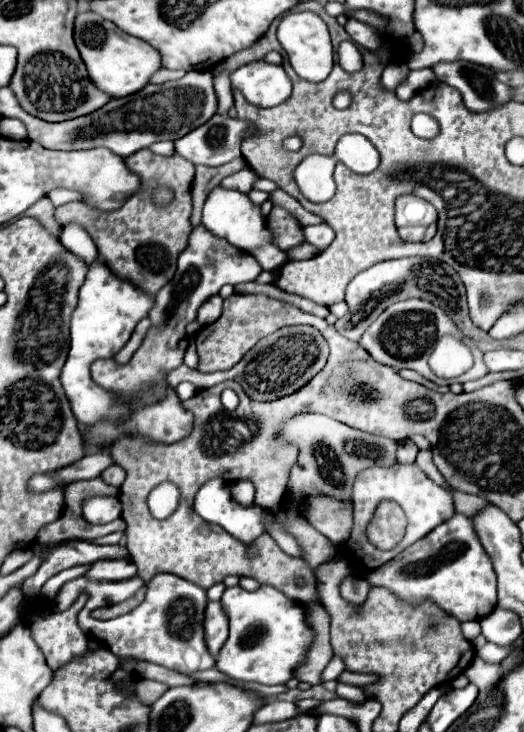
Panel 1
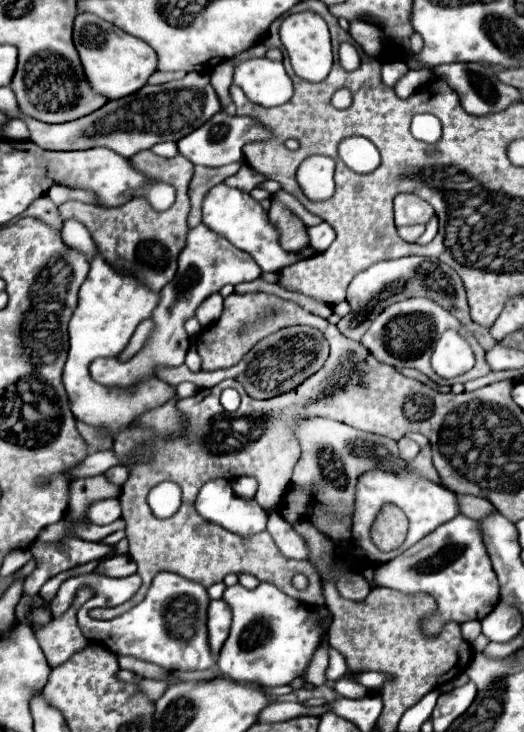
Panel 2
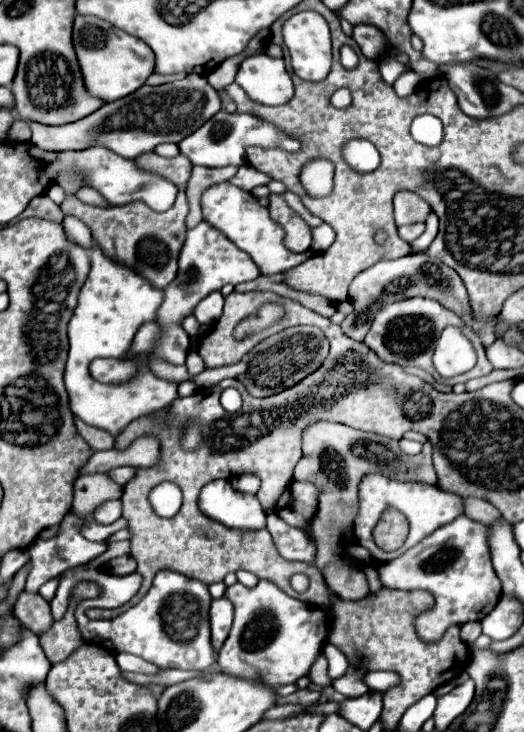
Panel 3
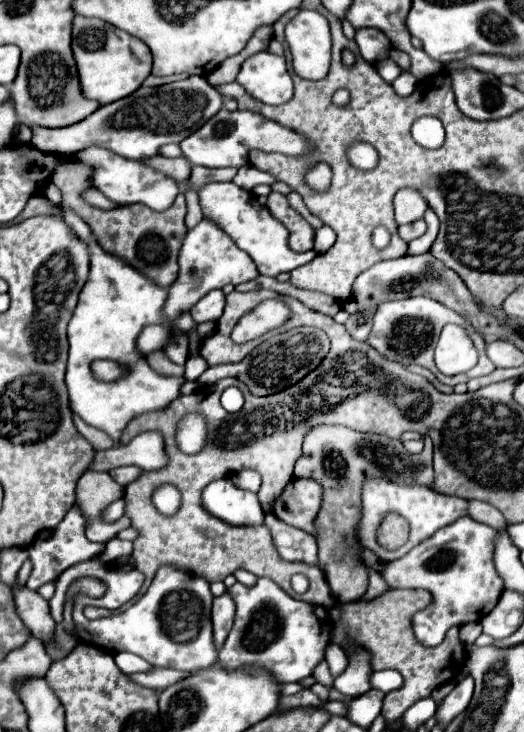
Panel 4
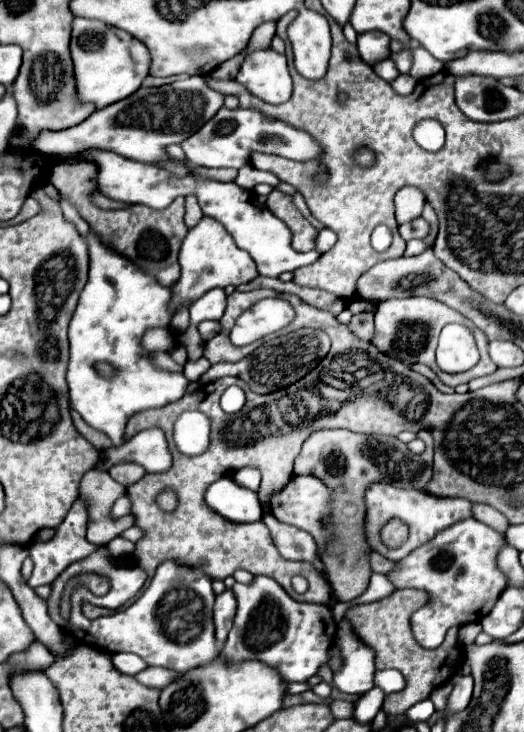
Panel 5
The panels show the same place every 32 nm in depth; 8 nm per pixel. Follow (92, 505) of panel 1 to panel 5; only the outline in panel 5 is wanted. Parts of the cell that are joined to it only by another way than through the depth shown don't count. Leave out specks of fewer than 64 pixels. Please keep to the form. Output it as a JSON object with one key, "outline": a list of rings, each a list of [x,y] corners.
{"outline":[[[128,496],[118,498],[118,500],[114,502],[114,506],[110,508],[110,516],[112,516],[112,518],[120,518],[120,516],[124,516],[124,514],[128,514],[128,512],[130,512],[130,500],[128,500]]]}

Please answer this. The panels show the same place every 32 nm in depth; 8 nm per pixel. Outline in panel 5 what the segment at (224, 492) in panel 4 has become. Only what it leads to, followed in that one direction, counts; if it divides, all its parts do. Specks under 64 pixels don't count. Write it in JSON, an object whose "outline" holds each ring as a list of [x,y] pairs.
{"outline":[[[220,478],[210,484],[204,500],[210,510],[234,524],[262,520],[262,506],[256,492],[238,486],[236,482],[232,482],[232,478]]]}

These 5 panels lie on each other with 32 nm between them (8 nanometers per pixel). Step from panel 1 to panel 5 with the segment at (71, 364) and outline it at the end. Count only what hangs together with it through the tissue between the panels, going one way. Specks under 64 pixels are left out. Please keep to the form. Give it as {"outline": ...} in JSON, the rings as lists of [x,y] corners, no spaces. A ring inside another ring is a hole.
{"outline":[[[88,234],[90,276],[80,294],[76,312],[68,326],[70,362],[66,382],[70,388],[70,406],[92,428],[110,436],[114,446],[124,444],[122,434],[126,422],[144,410],[162,408],[184,396],[188,380],[184,374],[156,372],[148,360],[148,352],[140,348],[140,338],[146,328],[168,326],[166,310],[170,288],[160,286],[152,276],[142,272],[124,256],[106,248],[96,234]],[[96,362],[110,362],[118,370],[112,380],[104,380],[94,372]]]}

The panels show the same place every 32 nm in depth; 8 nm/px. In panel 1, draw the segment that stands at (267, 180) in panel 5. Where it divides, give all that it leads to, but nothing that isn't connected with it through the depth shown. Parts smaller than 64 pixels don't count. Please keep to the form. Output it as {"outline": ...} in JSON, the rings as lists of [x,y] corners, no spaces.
{"outline":[[[244,168],[244,170],[240,170],[240,172],[236,172],[236,174],[228,176],[228,178],[224,178],[220,186],[232,188],[232,190],[240,190],[240,192],[250,192],[254,180],[258,180],[256,172],[252,168]]]}

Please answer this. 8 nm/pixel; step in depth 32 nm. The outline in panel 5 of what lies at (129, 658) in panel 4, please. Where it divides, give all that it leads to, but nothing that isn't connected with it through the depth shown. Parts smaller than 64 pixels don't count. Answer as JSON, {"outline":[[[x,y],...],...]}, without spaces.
{"outline":[[[112,654],[112,662],[124,674],[138,674],[148,668],[148,664],[144,664],[144,660],[140,660],[140,656],[136,654]]]}

